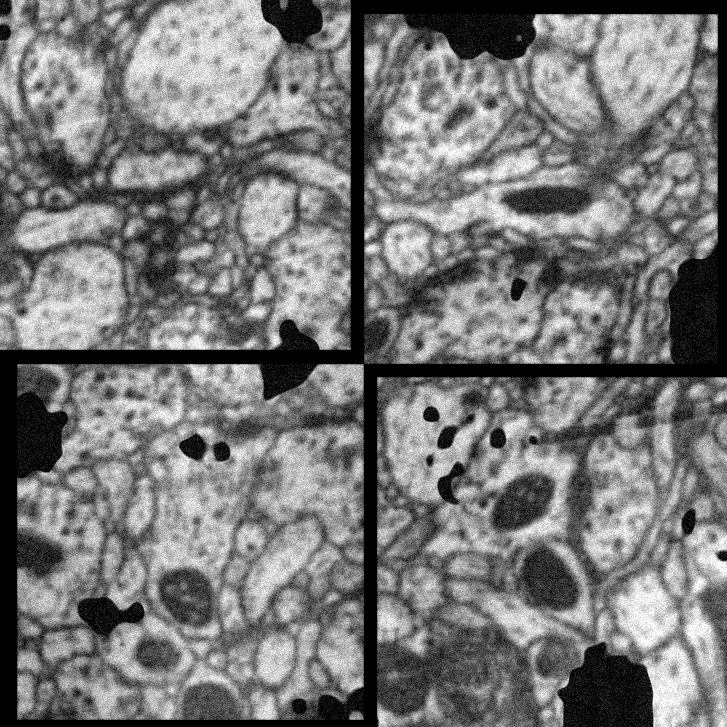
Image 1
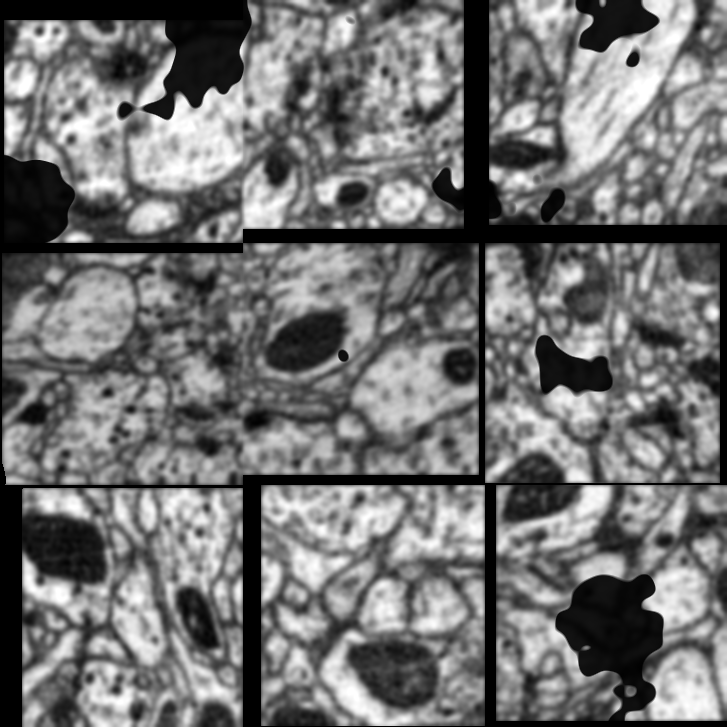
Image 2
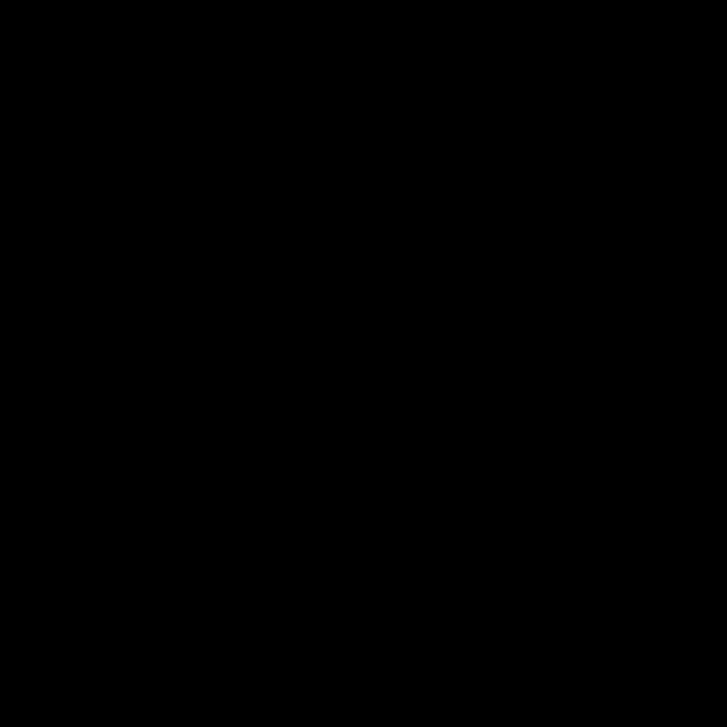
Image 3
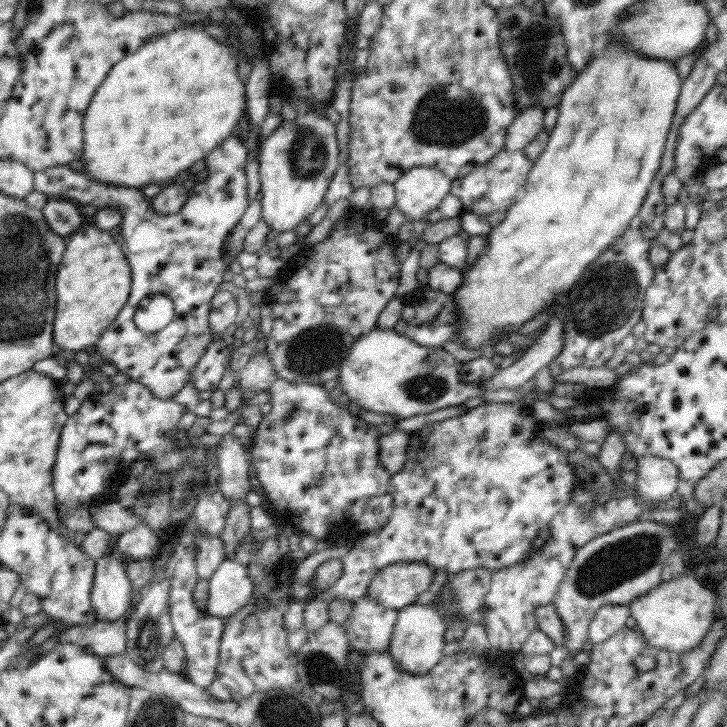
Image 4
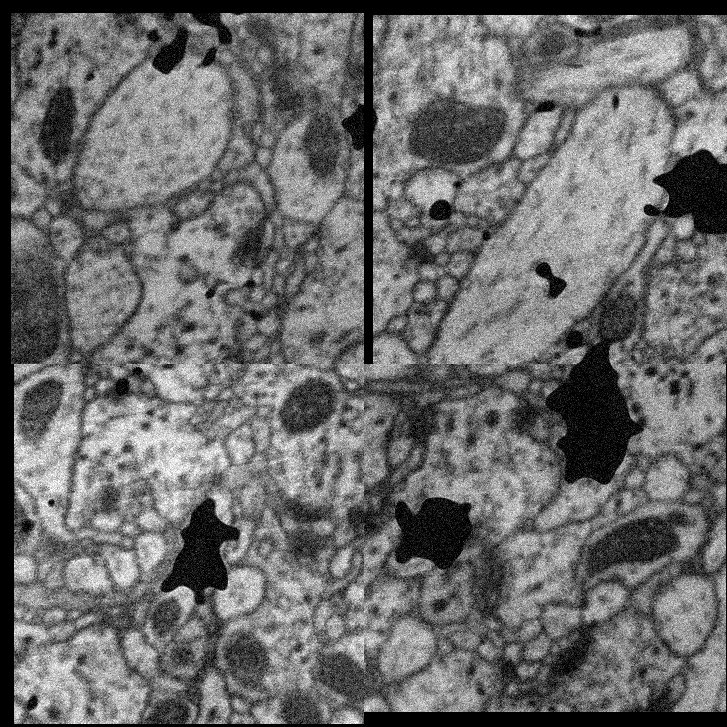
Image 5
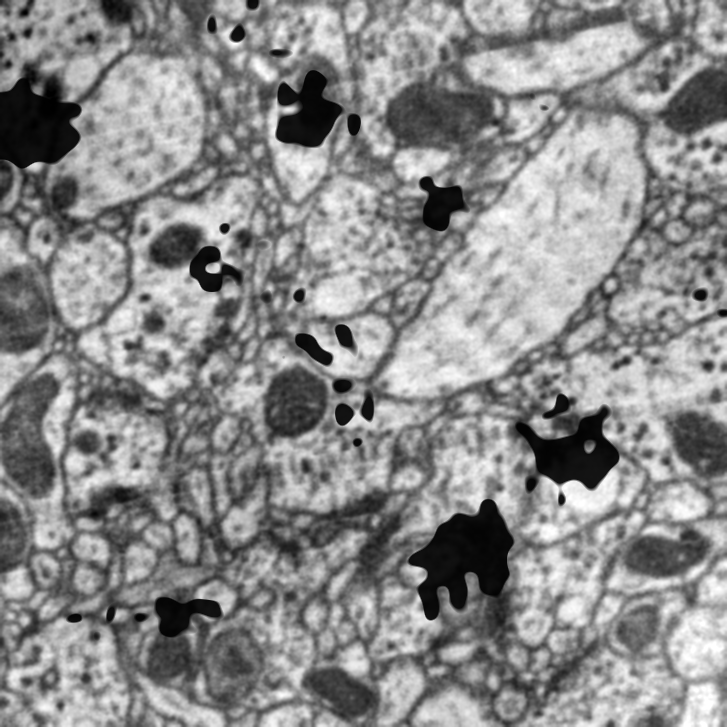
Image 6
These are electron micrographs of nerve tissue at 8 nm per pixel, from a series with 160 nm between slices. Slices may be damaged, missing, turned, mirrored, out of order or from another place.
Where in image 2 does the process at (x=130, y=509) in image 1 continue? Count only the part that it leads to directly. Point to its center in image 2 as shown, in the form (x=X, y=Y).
(x=148, y=509)

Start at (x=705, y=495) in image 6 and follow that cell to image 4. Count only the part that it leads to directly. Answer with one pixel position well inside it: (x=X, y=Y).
(x=657, y=478)

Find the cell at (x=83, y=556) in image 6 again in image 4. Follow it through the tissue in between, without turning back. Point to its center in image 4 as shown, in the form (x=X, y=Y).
(x=112, y=591)

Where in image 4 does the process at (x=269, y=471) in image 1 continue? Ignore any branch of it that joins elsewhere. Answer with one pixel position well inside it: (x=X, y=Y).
(x=321, y=465)

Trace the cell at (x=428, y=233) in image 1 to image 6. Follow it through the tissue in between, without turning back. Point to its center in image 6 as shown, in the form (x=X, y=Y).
(x=416, y=163)

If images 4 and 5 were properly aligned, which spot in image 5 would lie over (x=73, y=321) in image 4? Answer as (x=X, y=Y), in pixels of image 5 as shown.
(x=83, y=333)

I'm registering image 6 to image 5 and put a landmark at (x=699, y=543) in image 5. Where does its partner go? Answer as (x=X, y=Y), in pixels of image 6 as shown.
(x=701, y=559)

